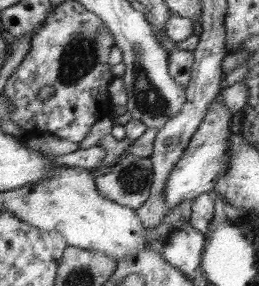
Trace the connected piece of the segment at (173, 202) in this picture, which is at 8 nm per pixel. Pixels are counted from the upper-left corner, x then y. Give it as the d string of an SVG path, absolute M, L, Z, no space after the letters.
M221 92L211 102L203 117L203 122L197 127L196 133L191 137L187 148L183 152L177 165L169 173L165 181L163 200L167 204L167 210L175 208L177 204L192 201L204 193L211 193L221 175L227 173L227 161L229 161L229 145L232 115L225 103L220 99Z

